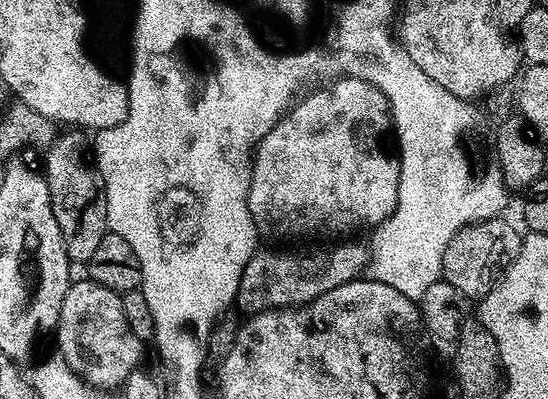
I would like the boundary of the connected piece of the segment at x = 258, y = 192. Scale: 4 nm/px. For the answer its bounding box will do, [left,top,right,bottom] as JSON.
[248,78,398,237]

